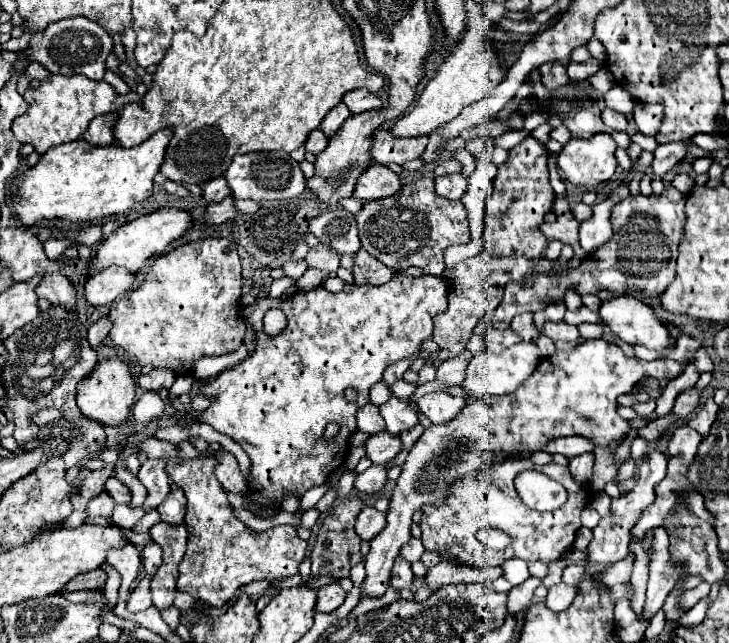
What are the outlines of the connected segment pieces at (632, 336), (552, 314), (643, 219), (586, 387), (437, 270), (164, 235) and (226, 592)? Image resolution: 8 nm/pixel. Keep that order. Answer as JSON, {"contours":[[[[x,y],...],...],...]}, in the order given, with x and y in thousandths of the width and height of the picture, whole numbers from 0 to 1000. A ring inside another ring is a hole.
{"contours":[[[[848,460],[823,476],[826,501],[856,532],[881,535],[889,544],[911,547],[922,538],[916,504],[908,501],[897,479],[867,460]]],[[[760,470],[749,482],[733,488],[733,507],[743,516],[746,513],[746,501],[768,501],[774,495],[774,485],[776,485],[774,470]]],[[[914,292],[905,305],[861,305],[840,323],[842,367],[820,386],[826,401],[875,401],[875,404],[925,404],[938,364],[938,314],[941,305],[927,292]]],[[[801,529],[801,532],[798,532],[798,535],[793,535],[787,544],[763,547],[760,554],[746,557],[746,560],[741,563],[741,569],[733,575],[733,582],[730,582],[730,585],[727,585],[727,588],[724,588],[724,591],[722,591],[722,594],[719,594],[719,597],[716,597],[708,610],[694,613],[691,619],[675,619],[675,625],[639,625],[639,628],[636,628],[636,635],[631,638],[631,644],[628,644],[620,656],[612,656],[609,663],[598,663],[598,659],[593,659],[590,666],[584,666],[584,669],[582,669],[582,675],[571,684],[571,691],[562,697],[560,712],[557,712],[554,725],[551,725],[551,737],[549,737],[549,743],[546,743],[549,750],[543,750],[543,756],[540,756],[540,768],[538,768],[535,793],[532,793],[532,799],[529,799],[532,818],[529,818],[529,821],[527,821],[527,824],[516,834],[516,837],[510,837],[510,840],[508,840],[508,862],[505,862],[505,868],[502,868],[502,902],[494,908],[494,930],[524,930],[524,927],[527,927],[527,921],[529,921],[529,918],[532,918],[532,911],[535,911],[535,886],[538,886],[538,880],[540,880],[540,871],[543,871],[543,865],[546,865],[549,852],[551,852],[551,849],[554,849],[554,846],[565,837],[565,834],[562,834],[565,799],[568,799],[571,793],[579,793],[579,787],[609,781],[609,778],[615,774],[615,762],[617,762],[617,756],[620,756],[626,747],[636,743],[636,737],[664,734],[664,731],[669,731],[678,719],[689,719],[689,715],[694,715],[694,712],[716,712],[719,706],[730,706],[730,703],[735,703],[735,700],[746,697],[752,687],[757,687],[757,684],[763,684],[763,681],[771,681],[771,678],[798,678],[798,681],[804,681],[804,684],[812,684],[812,687],[815,687],[818,694],[823,694],[823,697],[840,697],[840,700],[845,700],[845,697],[848,697],[848,691],[850,691],[850,684],[853,684],[853,681],[859,678],[859,672],[861,672],[861,656],[845,644],[845,619],[848,619],[850,613],[856,613],[856,610],[864,610],[872,597],[881,593],[879,589],[890,588],[907,593],[914,588],[922,591],[930,586],[937,577],[938,571],[926,560],[870,560],[870,554],[859,554],[859,551],[856,551],[856,544],[853,544],[850,538],[845,538],[845,535],[840,535],[840,532],[831,532],[831,529]]],[[[576,277],[571,283],[554,286],[540,305],[502,314],[488,333],[488,345],[497,386],[543,423],[571,414],[582,426],[606,429],[609,389],[623,379],[645,376],[636,317],[631,311],[604,308],[598,302],[595,278],[591,277]]],[[[219,323],[209,333],[198,333],[170,351],[165,351],[162,358],[156,358],[134,386],[132,401],[129,401],[129,417],[123,417],[123,426],[132,426],[154,411],[167,414],[178,423],[189,423],[200,404],[211,395],[219,395],[228,389],[230,379],[236,379],[239,373],[250,370],[258,358],[263,355],[263,333],[247,323]]],[[[203,681],[195,687],[192,703],[200,703],[203,712],[225,715],[228,737],[252,762],[258,778],[252,806],[258,821],[258,855],[244,880],[247,918],[261,921],[269,933],[291,939],[291,946],[305,946],[326,914],[348,902],[381,902],[409,890],[422,843],[409,834],[403,818],[376,818],[365,827],[348,827],[332,809],[326,809],[313,781],[310,762],[294,740],[294,712],[247,715],[247,697],[217,681]]]]}

